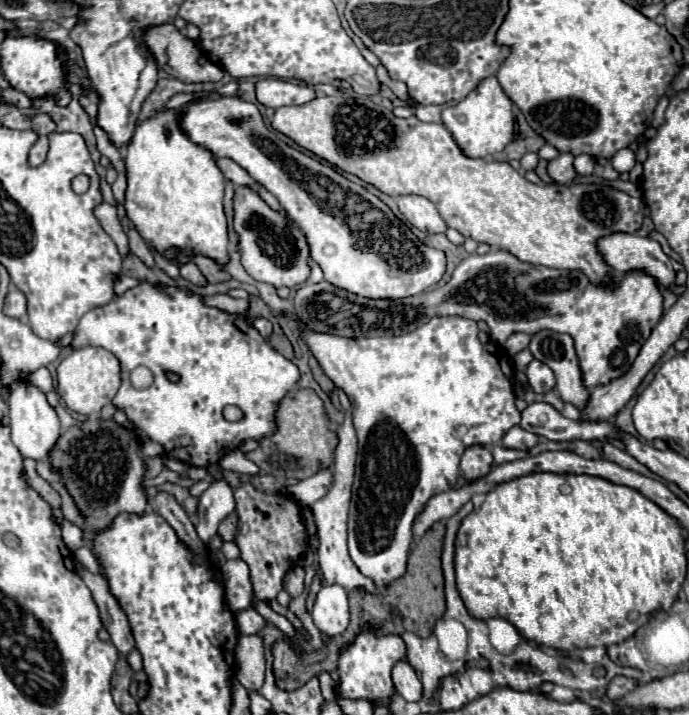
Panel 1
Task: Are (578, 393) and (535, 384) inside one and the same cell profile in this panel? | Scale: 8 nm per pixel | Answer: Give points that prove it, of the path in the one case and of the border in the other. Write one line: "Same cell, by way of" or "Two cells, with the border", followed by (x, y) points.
Two cells, with the border (534, 359), (540, 360), (540, 362), (544, 362), (544, 364), (547, 364), (552, 369), (552, 372), (554, 372), (554, 376), (557, 380), (555, 389)

